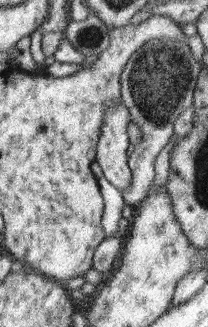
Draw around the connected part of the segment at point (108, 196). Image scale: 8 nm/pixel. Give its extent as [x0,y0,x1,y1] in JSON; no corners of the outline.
[92,162,125,238]

